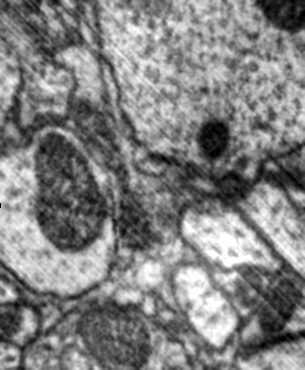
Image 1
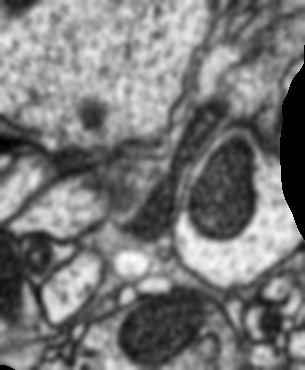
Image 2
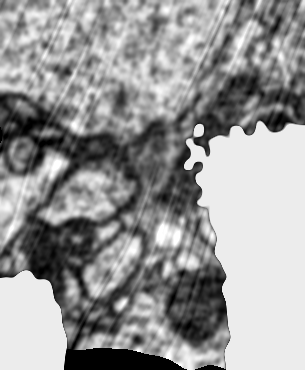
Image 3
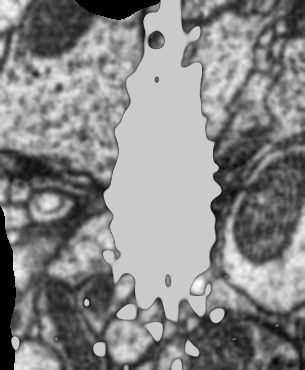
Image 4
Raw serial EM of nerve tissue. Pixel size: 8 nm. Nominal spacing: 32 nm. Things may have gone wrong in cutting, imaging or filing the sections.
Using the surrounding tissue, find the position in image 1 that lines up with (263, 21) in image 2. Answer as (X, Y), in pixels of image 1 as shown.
(53, 22)

